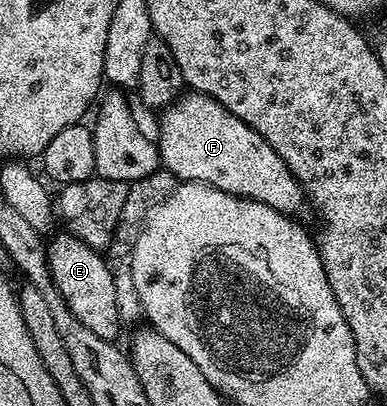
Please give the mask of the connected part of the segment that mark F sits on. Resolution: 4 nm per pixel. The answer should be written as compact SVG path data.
M185 92L172 105L165 106L159 118L158 145L163 169L172 172L181 183L201 182L235 198L261 202L289 216L296 216L306 206L304 189L282 156L278 156L250 124L238 120L238 116L218 104L218 100Z

